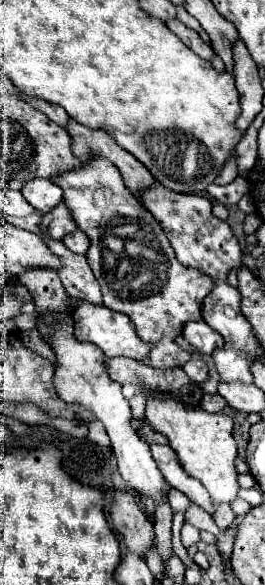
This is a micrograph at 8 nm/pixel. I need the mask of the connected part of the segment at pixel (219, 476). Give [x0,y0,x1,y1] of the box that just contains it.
[146,401,240,509]

